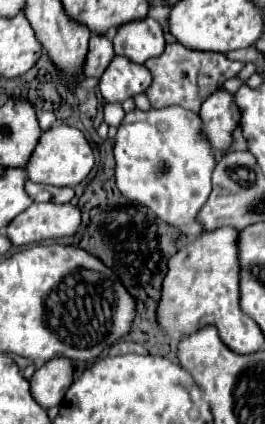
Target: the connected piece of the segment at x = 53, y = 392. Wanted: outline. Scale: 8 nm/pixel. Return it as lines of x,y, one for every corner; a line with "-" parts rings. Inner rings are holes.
54,358
52,362
42,364
30,378
32,396
40,406
52,408
64,400
68,386
72,386
76,374
76,362
68,358

